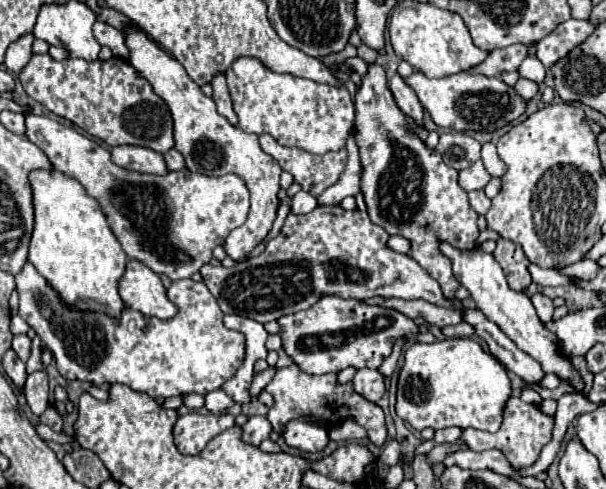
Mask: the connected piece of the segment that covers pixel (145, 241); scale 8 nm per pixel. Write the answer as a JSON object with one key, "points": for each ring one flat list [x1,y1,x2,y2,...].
{"points":[[26,116,26,136,30,142,42,148,42,152,50,158,58,172,78,180,84,186,86,194,100,204,100,210,104,212,114,236,120,240,126,256,146,264,156,274,166,274,170,280,190,278,192,274,196,274,204,264,210,262,212,250,224,244,226,236,246,222,250,194,244,180,236,174,212,178,204,174,194,174,186,168,180,172,168,172,166,176,130,172,112,162,108,148,104,148,96,140,90,140,74,128,62,126,48,116]]}

